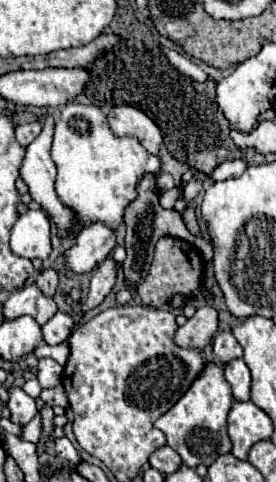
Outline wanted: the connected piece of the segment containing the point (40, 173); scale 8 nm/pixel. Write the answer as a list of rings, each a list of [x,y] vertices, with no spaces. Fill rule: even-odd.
[[[49,114],[43,122],[41,134],[25,148],[25,158],[21,162],[21,178],[27,182],[33,200],[39,202],[43,206],[43,210],[59,226],[59,236],[63,236],[63,234],[73,234],[71,228],[75,224],[75,216],[67,206],[61,204],[61,200],[57,198],[57,192],[55,192],[55,162],[51,160],[51,142],[53,142],[53,116]]]

